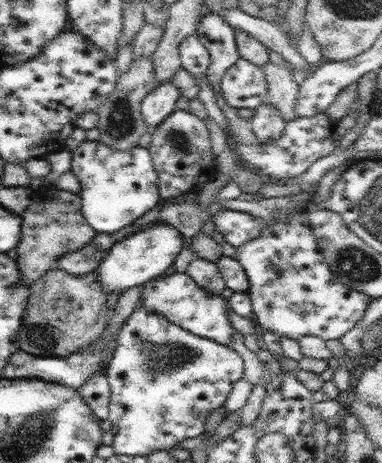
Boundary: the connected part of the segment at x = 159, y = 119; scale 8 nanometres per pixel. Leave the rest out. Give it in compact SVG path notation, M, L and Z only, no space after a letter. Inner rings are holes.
M172 80L159 83L143 99L141 105L142 115L146 118L149 133L157 129L167 116L177 109L177 100L182 96L179 87Z

